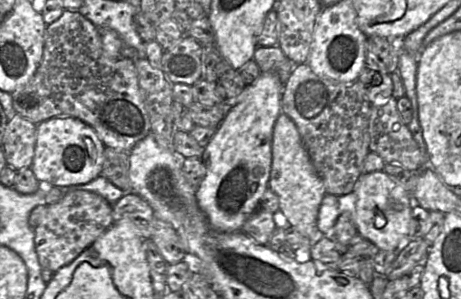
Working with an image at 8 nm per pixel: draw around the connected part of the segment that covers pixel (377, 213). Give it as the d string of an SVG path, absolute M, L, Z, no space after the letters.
M383 170L361 173L352 191L355 195L354 223L358 234L380 250L402 250L411 239L413 201L405 188Z

